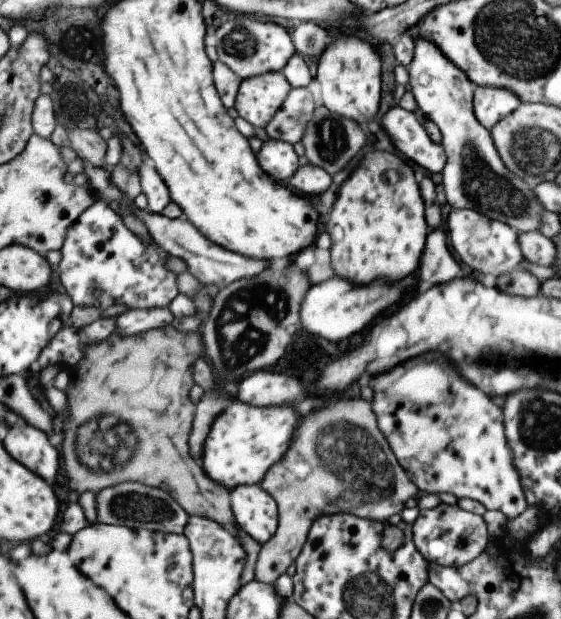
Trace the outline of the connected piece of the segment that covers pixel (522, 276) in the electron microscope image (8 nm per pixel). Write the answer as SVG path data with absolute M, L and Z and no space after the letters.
M515 267L495 277L494 286L510 296L524 298L538 294L540 281L523 267Z

